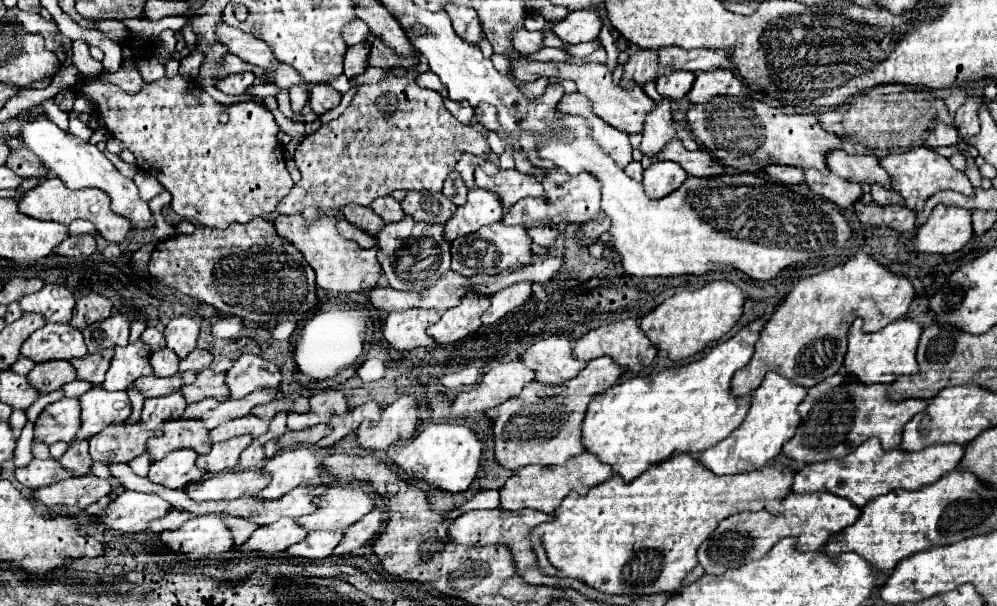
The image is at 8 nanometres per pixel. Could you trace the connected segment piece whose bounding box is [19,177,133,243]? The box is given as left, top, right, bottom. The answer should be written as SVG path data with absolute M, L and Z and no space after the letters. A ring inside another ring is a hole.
M59 177L45 179L37 187L29 189L23 195L23 199L19 201L19 211L29 215L29 217L35 217L35 219L57 221L57 223L65 223L65 225L69 225L73 219L91 221L95 225L95 229L111 243L121 243L127 237L129 229L133 229L129 219L111 211L111 199L105 191L101 191L101 189L77 189L77 191L73 191L73 189L67 189Z

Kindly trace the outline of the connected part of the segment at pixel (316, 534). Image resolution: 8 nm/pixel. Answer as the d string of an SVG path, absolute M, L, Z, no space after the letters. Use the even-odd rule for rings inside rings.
M311 531L301 543L289 547L289 551L285 551L283 557L305 557L319 561L329 557L341 539L343 539L341 531Z

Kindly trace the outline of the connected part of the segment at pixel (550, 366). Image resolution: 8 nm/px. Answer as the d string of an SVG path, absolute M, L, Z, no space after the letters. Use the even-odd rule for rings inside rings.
M549 335L533 343L523 353L523 361L535 371L535 379L541 383L563 383L577 377L587 365L573 355L571 339L565 335Z

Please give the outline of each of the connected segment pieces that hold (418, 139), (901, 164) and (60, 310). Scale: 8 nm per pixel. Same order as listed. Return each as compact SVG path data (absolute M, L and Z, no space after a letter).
M407 71L407 75L401 79L385 75L375 85L359 85L357 95L349 103L349 107L339 115L339 119L321 125L315 133L307 135L297 147L293 159L301 173L301 181L295 183L295 187L285 199L281 199L281 203L277 205L277 213L301 213L307 205L317 207L321 213L333 213L335 209L341 209L347 203L371 205L377 197L389 195L395 189L441 191L443 181L455 169L455 163L459 161L459 155L463 151L487 157L489 145L483 137L483 131L485 127L479 125L477 119L473 119L473 123L469 125L459 123L447 111L439 93L421 89L415 83L413 71Z
M915 147L903 153L891 153L881 161L881 167L893 177L893 189L901 193L901 197L905 199L905 205L909 209L915 209L917 201L927 201L931 195L935 195L937 191L945 191L945 189L953 189L965 195L973 195L973 187L967 179L967 175L963 171L957 171L949 159L941 157L939 153L935 153L929 147Z
M47 283L43 289L37 293L25 295L19 301L23 313L41 313L45 315L47 323L59 323L59 321L69 321L73 315L75 307L75 297L73 293L59 285L59 283Z

